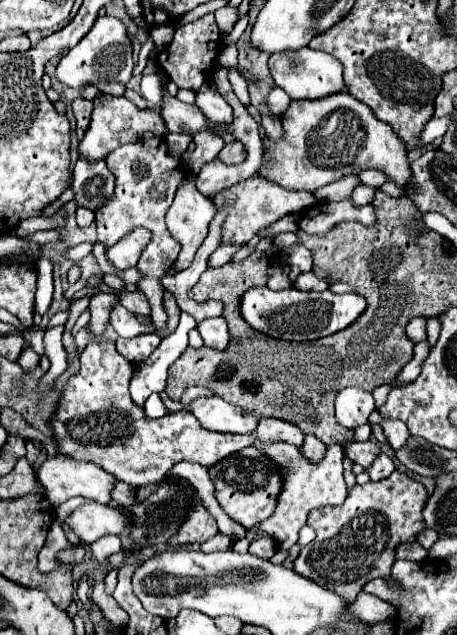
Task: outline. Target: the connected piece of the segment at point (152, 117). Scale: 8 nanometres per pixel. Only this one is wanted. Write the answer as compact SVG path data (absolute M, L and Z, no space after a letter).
M97 95L93 99L93 103L95 103L95 109L93 109L93 115L91 115L89 129L87 129L85 137L81 139L81 143L77 147L77 151L83 159L89 159L89 161L105 159L117 147L141 139L141 135L145 131L151 131L155 137L165 137L167 135L165 121L153 109L139 109L137 105L133 105L125 97L113 97L113 95Z

